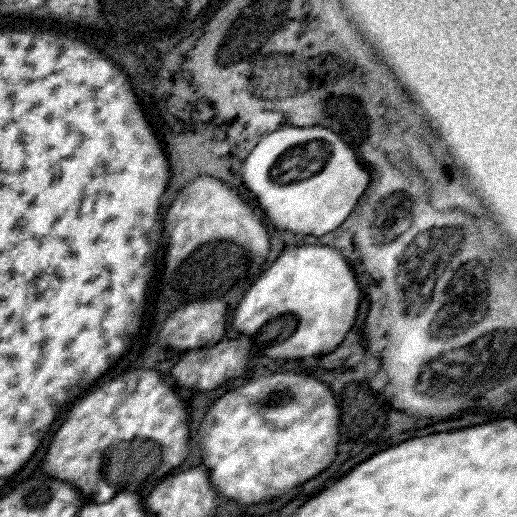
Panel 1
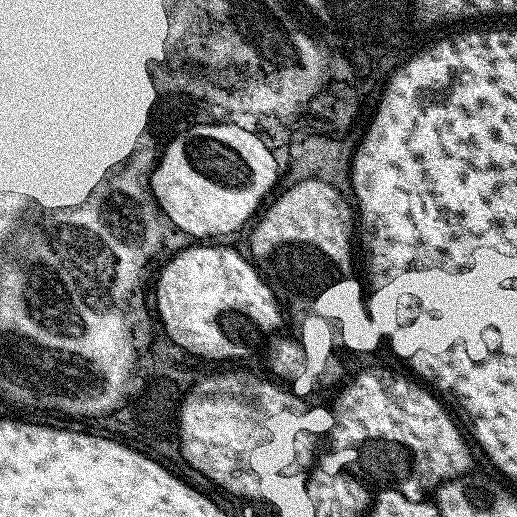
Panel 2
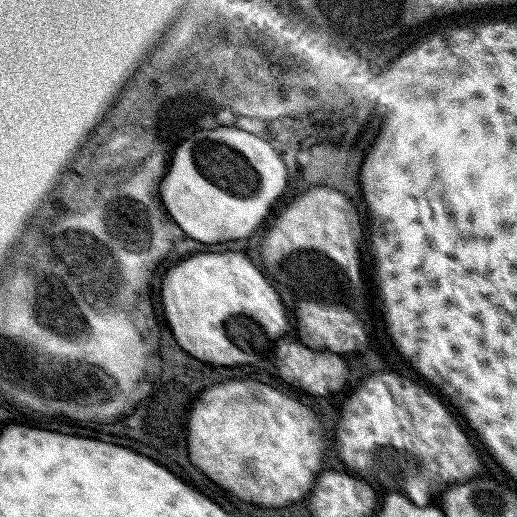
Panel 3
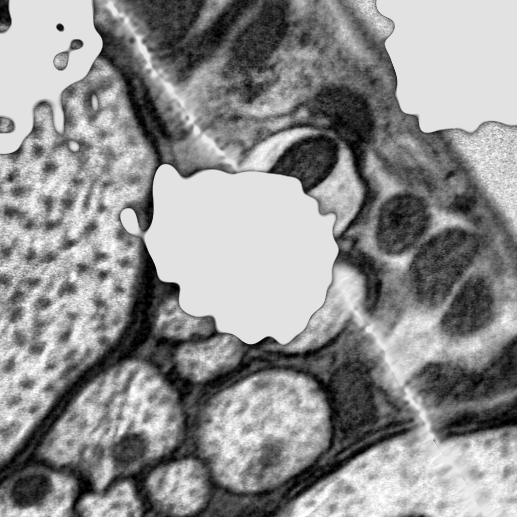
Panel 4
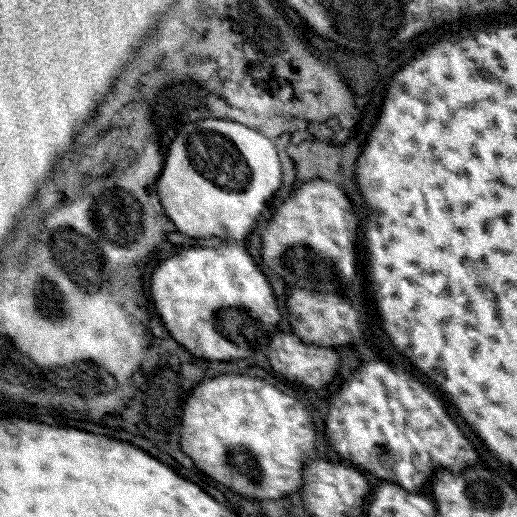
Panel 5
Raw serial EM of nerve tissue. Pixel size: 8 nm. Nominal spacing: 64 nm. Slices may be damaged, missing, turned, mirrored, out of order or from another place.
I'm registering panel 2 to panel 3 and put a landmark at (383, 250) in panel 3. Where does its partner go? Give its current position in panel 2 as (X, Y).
(375, 244)

